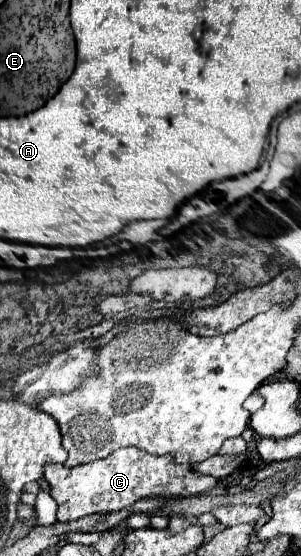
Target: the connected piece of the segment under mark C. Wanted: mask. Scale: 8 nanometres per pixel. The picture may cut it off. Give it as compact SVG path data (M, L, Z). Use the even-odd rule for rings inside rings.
M138 447L116 449L106 459L76 465L74 469L62 463L50 463L44 469L44 479L50 485L50 495L58 503L58 521L68 523L94 513L110 513L132 507L144 497L190 497L208 493L216 479L196 473L190 463L176 463L174 457L154 457Z

